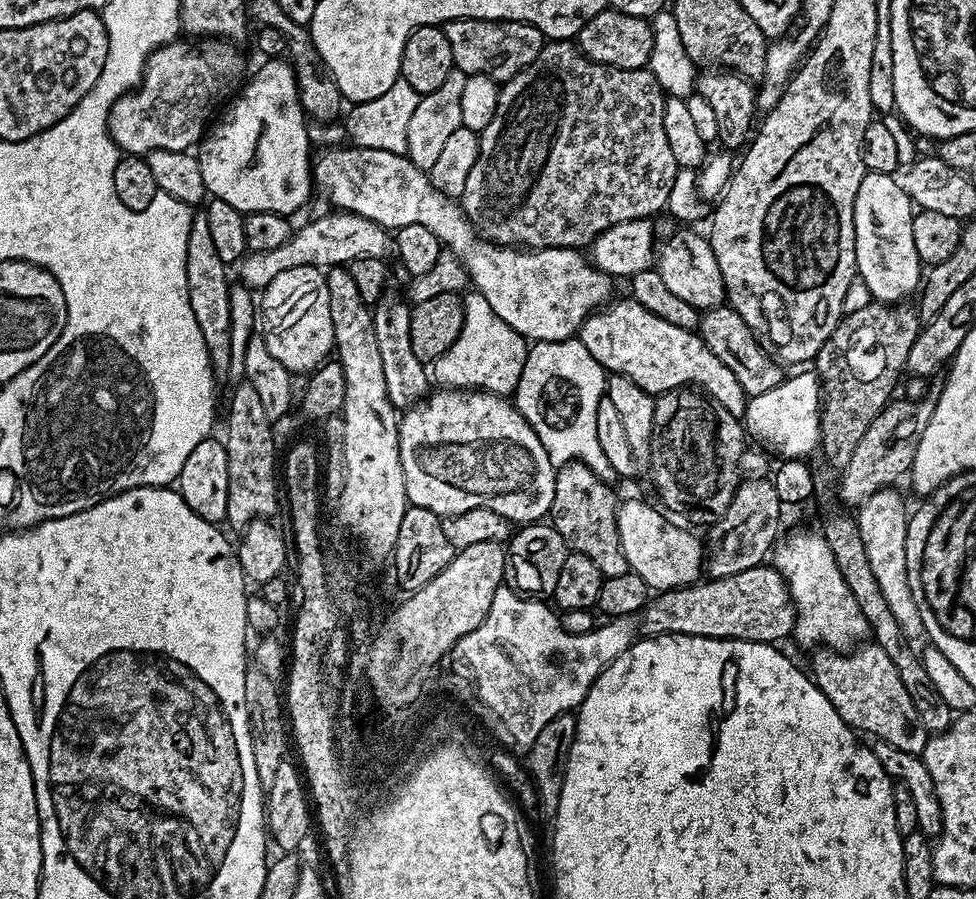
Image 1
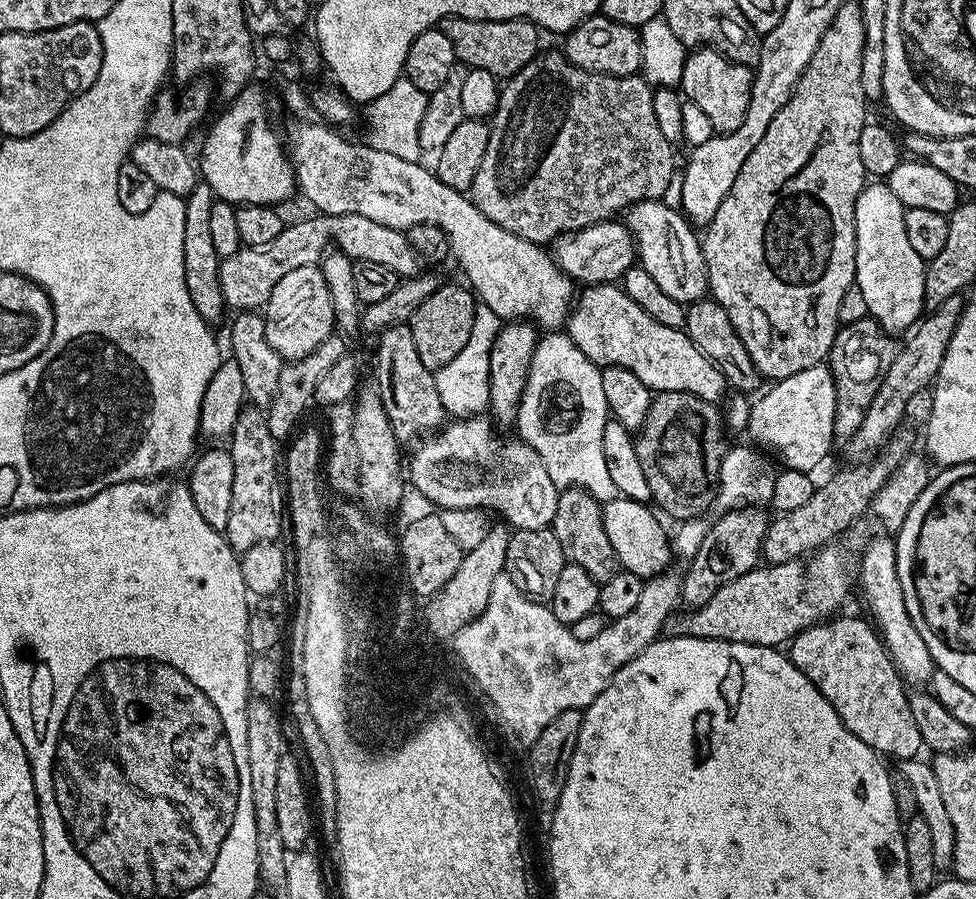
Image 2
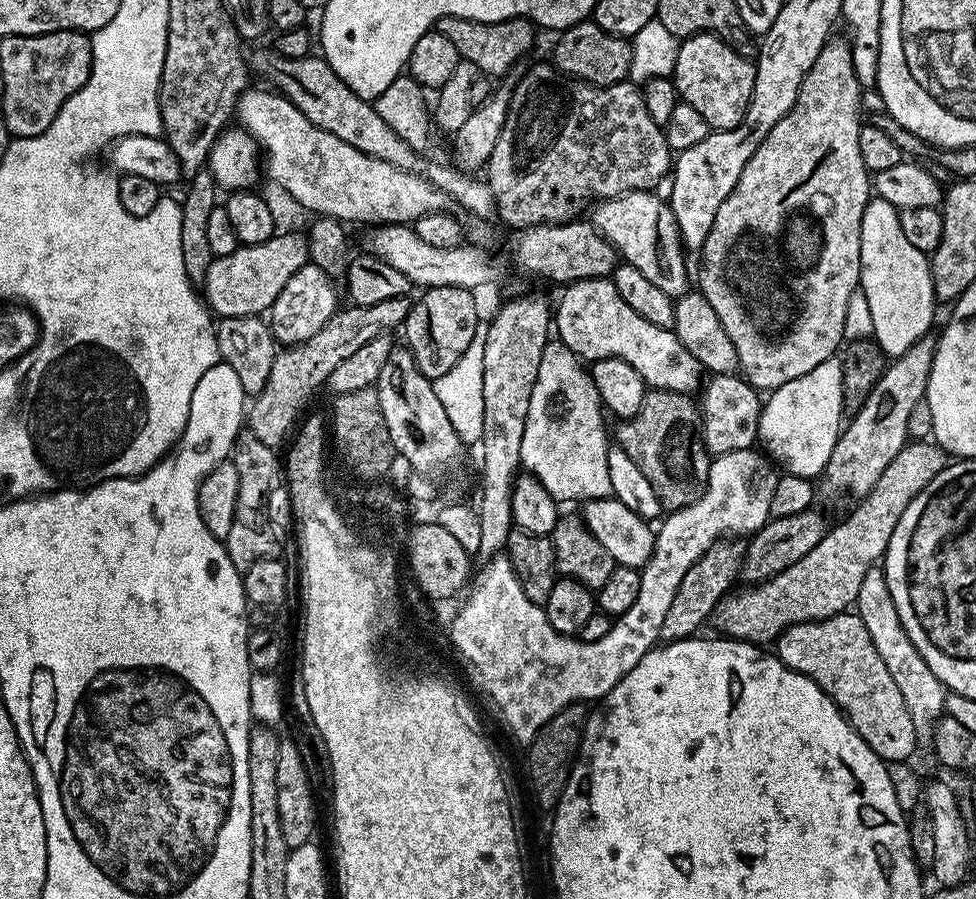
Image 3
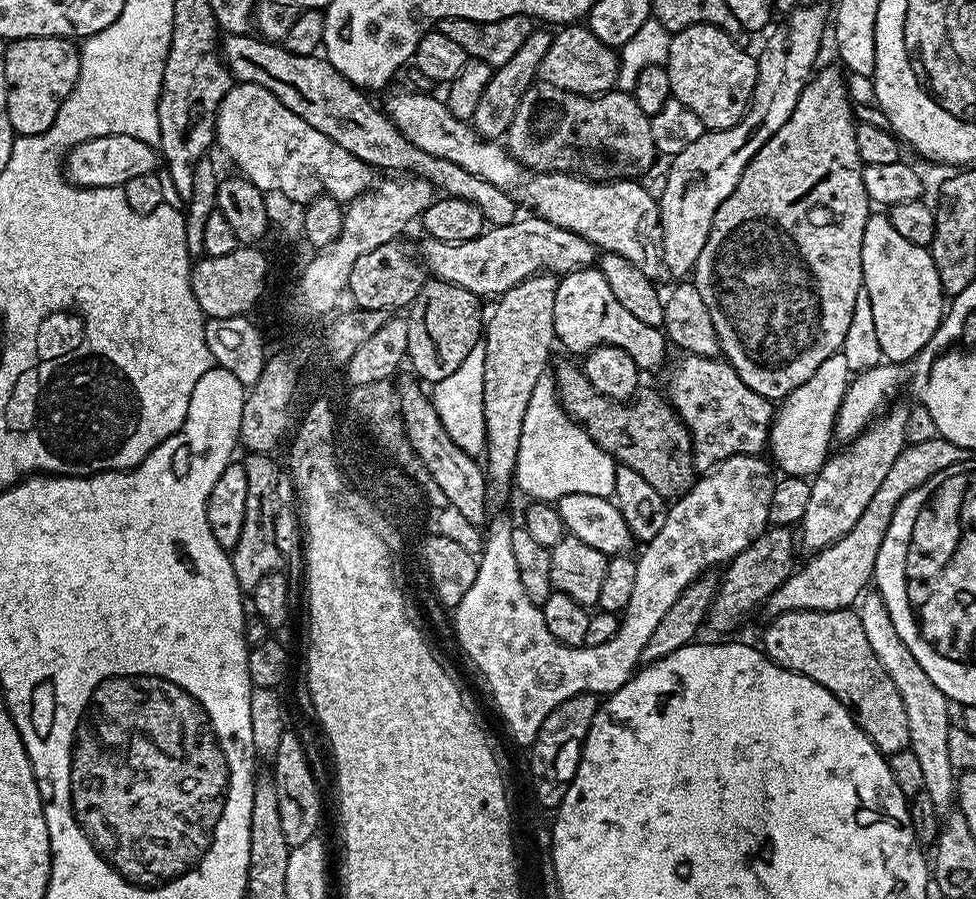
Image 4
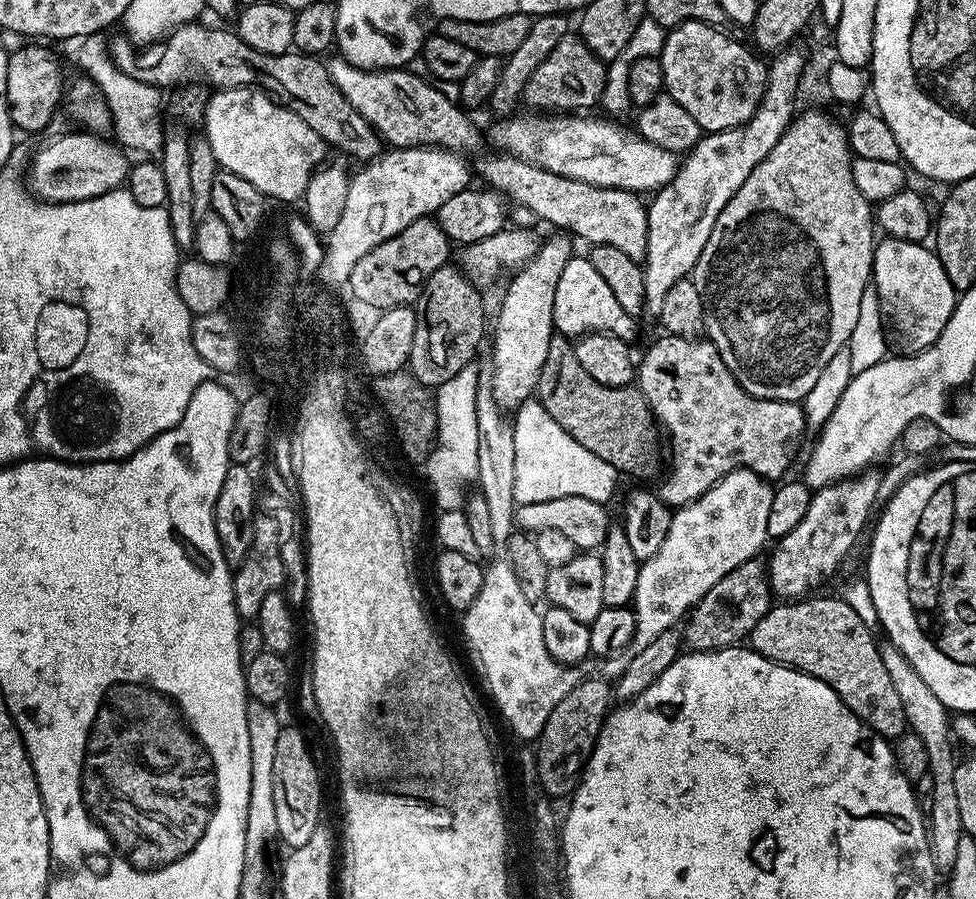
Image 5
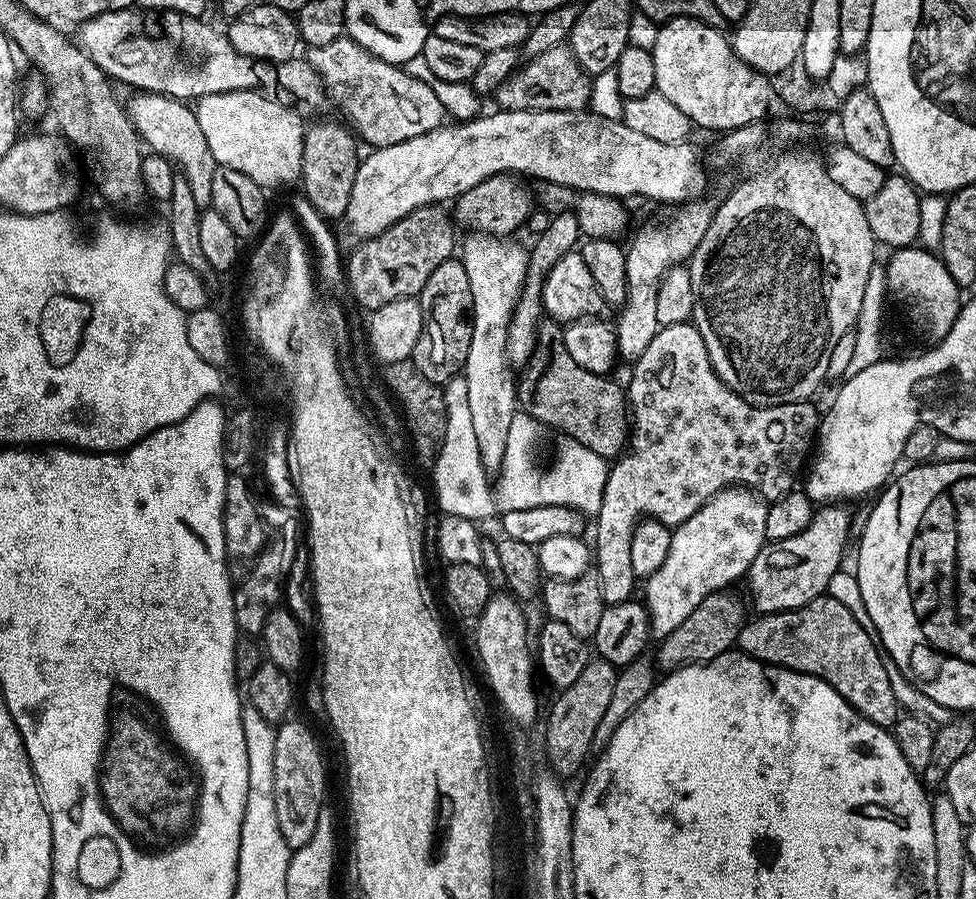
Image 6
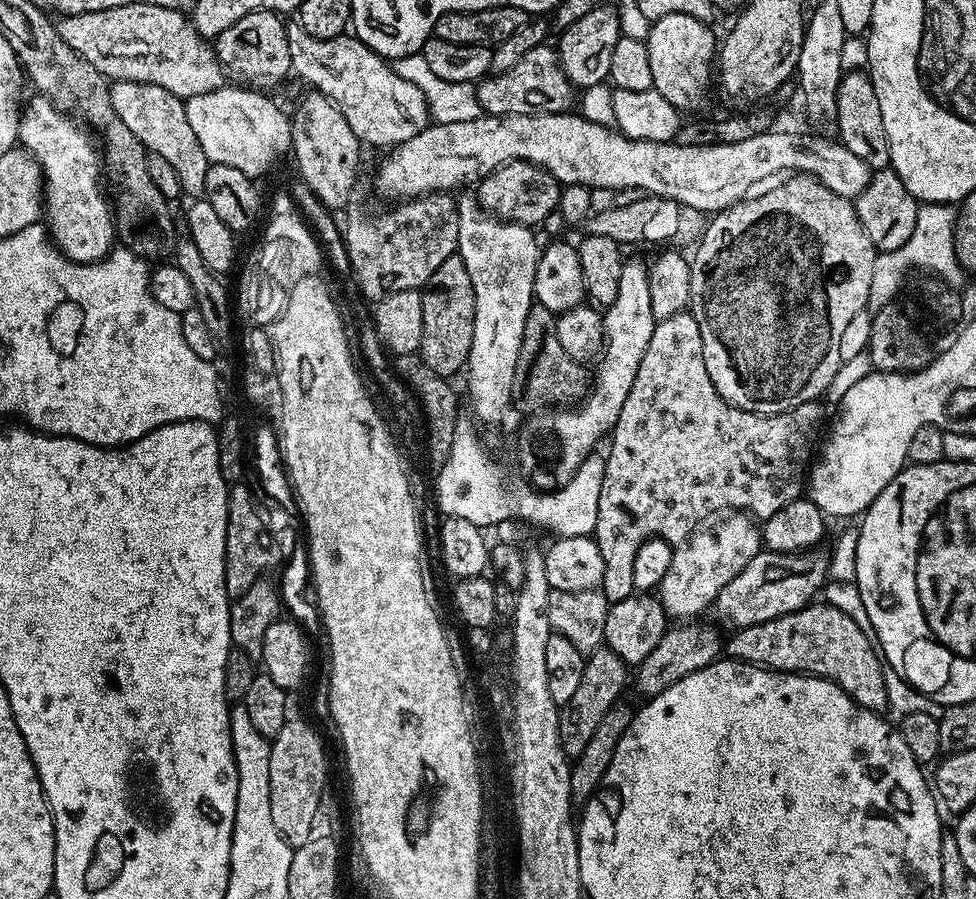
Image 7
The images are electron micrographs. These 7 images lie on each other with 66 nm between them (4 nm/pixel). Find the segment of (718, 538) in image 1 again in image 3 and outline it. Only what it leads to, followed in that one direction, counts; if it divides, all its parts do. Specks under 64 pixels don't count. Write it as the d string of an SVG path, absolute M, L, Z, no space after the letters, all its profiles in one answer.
M717 542L686 570L686 578L678 585L678 594L674 594L674 602L670 602L670 610L666 610L666 618L662 622L660 640L671 642L673 640L686 640L697 635L696 632L703 624L709 623L712 612L718 606L722 597L733 591L732 584L742 576L744 566L745 545L740 542Z

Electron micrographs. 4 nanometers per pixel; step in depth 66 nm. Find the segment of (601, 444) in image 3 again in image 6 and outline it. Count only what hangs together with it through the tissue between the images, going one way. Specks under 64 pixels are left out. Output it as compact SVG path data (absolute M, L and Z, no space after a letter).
M517 411L514 422L510 422L510 435L506 438L506 454L498 473L500 485L496 496L504 512L512 510L534 510L535 507L558 506L572 508L585 517L595 517L602 506L602 490L606 490L609 461L594 454L586 446L575 442L564 442L556 452L556 461L543 468L536 461L536 443L540 440L542 425L528 415Z

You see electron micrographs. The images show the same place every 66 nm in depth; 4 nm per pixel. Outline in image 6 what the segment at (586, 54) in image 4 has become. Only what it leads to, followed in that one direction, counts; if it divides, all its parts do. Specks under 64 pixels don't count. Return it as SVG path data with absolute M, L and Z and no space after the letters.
M567 43L554 45L545 53L529 59L516 69L512 77L498 86L494 97L497 109L510 110L562 110L563 112L582 112L588 108L590 94L594 87L593 77L585 72L576 61Z

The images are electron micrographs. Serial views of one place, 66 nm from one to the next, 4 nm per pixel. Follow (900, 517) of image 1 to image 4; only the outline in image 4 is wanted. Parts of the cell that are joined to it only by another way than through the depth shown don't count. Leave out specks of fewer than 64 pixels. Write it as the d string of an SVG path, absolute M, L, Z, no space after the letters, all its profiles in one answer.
M865 591L858 601L858 611L862 630L866 630L866 639L874 649L874 655L877 656L878 662L882 662L886 674L890 674L894 686L898 686L898 694L902 694L902 706L906 706L906 723L910 726L908 747L917 756L918 763L922 765L924 791L930 794L930 798L934 798L936 808L951 809L956 796L958 776L950 764L947 746L950 730L954 726L954 720L948 717L950 702L946 694L942 694L942 690L938 690L938 686L930 682L926 670L918 666L918 661L914 659L914 654L910 654L906 642L898 638L898 630L894 630L894 622L890 622L890 610L886 610L879 592Z

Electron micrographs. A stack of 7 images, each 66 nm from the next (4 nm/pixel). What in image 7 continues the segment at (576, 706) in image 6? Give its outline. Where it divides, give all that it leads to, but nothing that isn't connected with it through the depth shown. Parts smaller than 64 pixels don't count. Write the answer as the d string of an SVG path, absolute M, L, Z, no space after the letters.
M601 646L585 659L582 670L582 683L578 686L578 691L571 696L570 702L566 702L560 708L560 745L565 756L575 758L582 754L582 750L594 738L594 730L602 723L602 718L621 699L626 685L630 680L629 665L618 658L618 654L612 652L606 646Z

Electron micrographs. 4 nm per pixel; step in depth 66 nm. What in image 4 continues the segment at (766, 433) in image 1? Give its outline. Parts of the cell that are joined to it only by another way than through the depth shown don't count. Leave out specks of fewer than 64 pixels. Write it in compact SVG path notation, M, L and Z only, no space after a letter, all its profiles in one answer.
M837 354L826 358L826 362L822 362L822 366L818 366L818 370L814 370L814 374L810 374L810 378L798 386L798 390L784 397L768 432L771 459L783 475L812 478L819 472L833 447L836 416L849 383L850 371L846 366L846 358Z

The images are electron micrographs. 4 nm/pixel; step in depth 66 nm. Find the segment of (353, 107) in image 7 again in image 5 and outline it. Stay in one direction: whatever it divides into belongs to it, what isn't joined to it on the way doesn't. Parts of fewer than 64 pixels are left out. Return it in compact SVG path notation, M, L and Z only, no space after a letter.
M343 58L335 59L327 61L330 78L385 145L396 150L435 146L461 154L469 154L479 146L480 132L468 121L469 113L457 101L446 98L435 83L415 76L411 70L365 70Z

